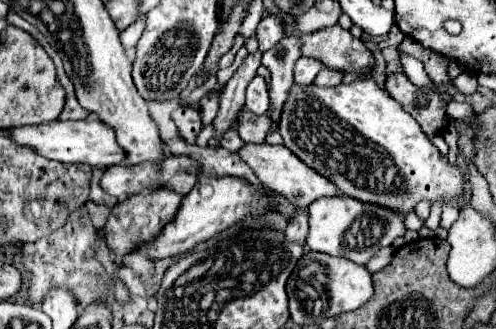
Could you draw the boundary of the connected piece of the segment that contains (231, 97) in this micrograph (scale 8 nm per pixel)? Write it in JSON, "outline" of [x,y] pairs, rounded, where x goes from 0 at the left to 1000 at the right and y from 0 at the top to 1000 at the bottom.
{"outline":[[[526,158],[498,164],[490,195],[474,213],[466,243],[454,255],[446,304],[442,304],[442,340],[429,365],[429,419],[421,426],[425,450],[442,450],[442,419],[470,383],[474,353],[494,322],[494,267],[514,237],[518,207],[526,201]]]}

